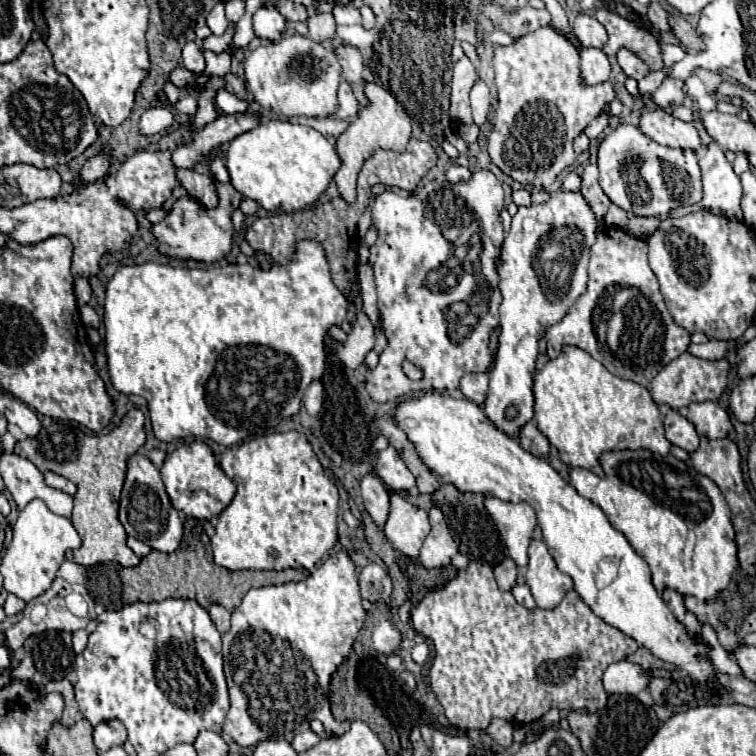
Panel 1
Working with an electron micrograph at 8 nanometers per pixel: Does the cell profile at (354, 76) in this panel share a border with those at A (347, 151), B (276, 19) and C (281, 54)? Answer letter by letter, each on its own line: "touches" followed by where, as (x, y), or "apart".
A: touches (364, 93)
B: apart
C: touches (338, 64)

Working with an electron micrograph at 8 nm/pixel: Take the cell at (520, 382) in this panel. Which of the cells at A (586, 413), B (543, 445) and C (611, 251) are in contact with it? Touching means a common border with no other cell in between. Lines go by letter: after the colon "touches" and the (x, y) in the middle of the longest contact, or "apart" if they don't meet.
A: touches (532, 394)
B: touches (522, 427)
C: touches (585, 286)

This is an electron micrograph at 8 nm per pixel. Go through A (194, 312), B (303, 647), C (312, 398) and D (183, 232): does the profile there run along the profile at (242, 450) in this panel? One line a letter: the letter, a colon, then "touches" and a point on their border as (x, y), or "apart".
A: touches (249, 438)
B: touches (323, 559)
C: apart
D: apart

